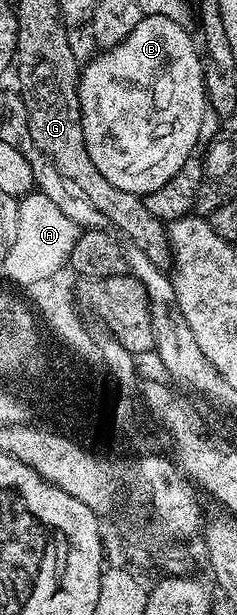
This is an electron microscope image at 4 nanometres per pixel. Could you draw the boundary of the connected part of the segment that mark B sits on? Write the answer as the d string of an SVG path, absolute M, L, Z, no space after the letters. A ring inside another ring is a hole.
M143 16L142 22L136 27L136 31L132 31L132 35L128 35L128 39L124 39L116 47L99 52L97 54L99 57L95 61L90 61L87 65L85 62L81 66L78 97L82 101L84 143L88 147L88 155L94 153L92 163L96 163L100 175L104 175L104 179L108 179L108 183L112 183L112 187L120 187L120 191L132 191L139 195L145 195L156 191L156 187L164 187L164 183L168 183L168 179L172 179L172 175L176 175L176 171L180 171L180 167L184 167L186 160L197 150L194 148L200 145L200 123L208 110L203 73L204 61L200 56L199 46L197 44L194 46L193 39L186 32L187 30L183 26L178 25L170 18Z

